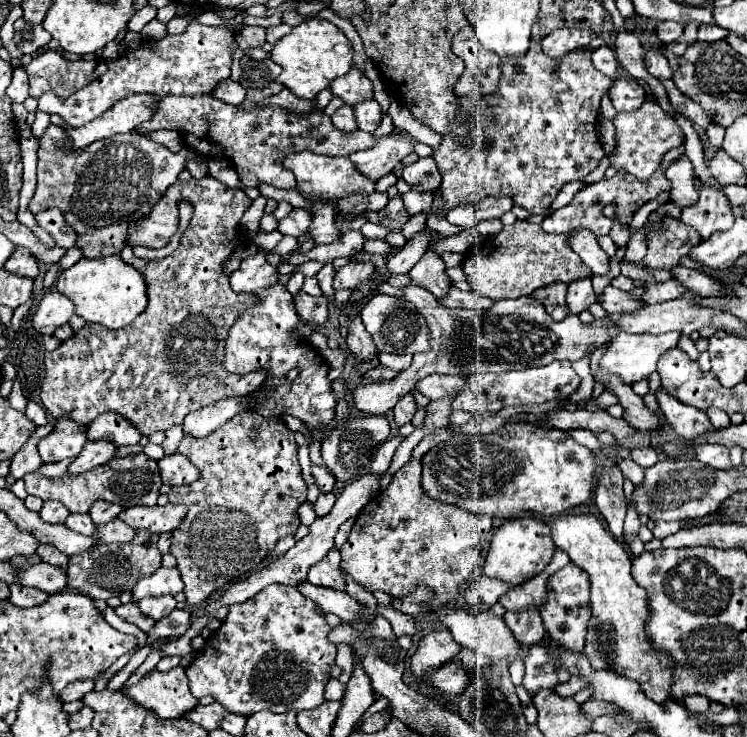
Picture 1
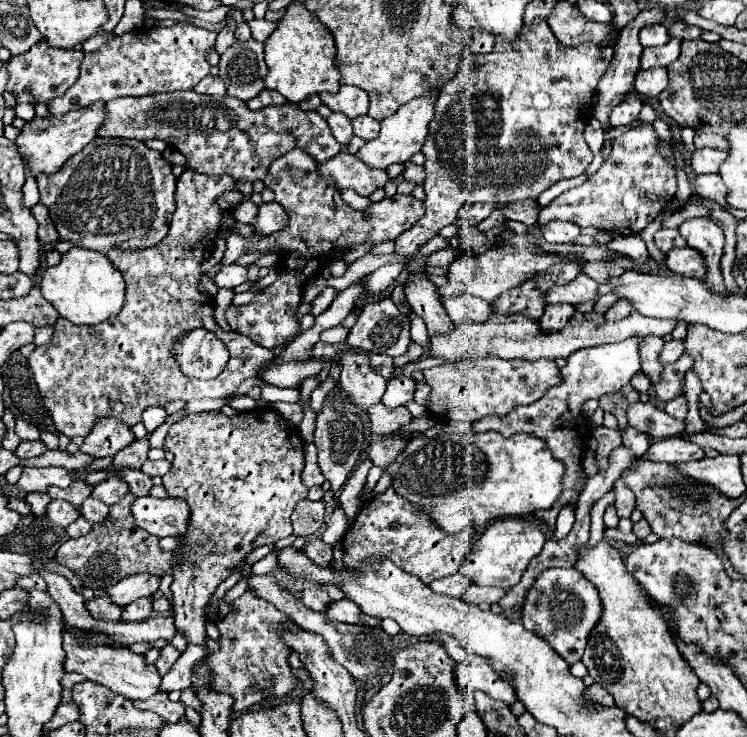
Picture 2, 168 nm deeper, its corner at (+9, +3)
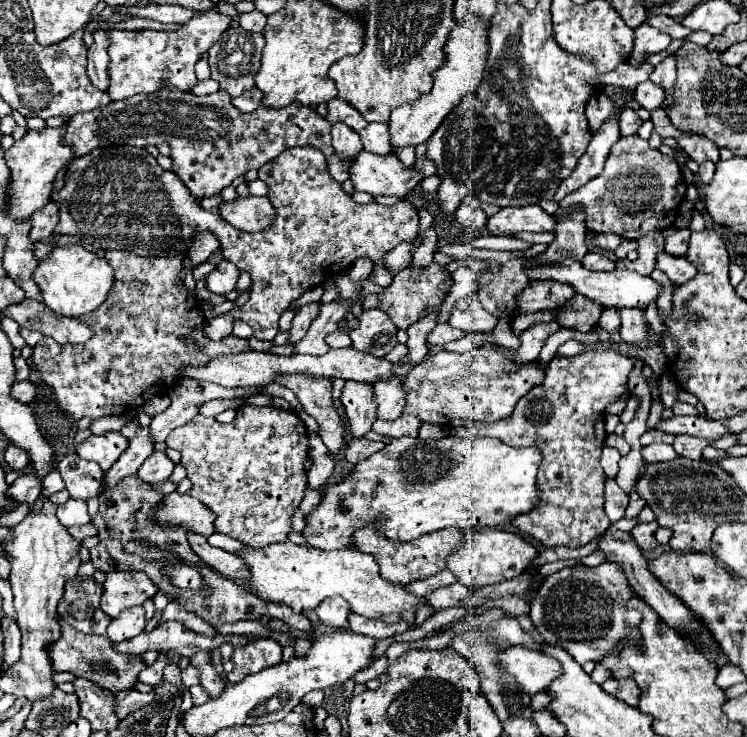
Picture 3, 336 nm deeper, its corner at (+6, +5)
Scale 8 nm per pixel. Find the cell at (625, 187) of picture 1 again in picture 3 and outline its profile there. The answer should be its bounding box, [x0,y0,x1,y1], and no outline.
[559,136,685,240]

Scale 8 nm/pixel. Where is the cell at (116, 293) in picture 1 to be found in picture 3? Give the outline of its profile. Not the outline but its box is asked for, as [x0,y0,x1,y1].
[33,244,113,318]

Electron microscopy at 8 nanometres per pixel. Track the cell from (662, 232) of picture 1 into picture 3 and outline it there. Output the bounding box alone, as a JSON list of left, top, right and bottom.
[665,230,689,256]

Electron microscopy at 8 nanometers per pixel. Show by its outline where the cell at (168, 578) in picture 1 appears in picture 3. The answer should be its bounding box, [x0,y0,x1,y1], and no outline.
[101,570,157,618]

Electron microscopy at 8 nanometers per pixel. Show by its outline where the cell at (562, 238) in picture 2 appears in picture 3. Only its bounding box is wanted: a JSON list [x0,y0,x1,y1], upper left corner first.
[487,206,555,236]

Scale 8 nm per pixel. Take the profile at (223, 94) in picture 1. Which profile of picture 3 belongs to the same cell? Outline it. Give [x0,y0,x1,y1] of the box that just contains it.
[191,80,219,96]

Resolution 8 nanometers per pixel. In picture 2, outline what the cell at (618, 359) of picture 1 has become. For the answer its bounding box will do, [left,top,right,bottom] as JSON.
[474,338,640,528]

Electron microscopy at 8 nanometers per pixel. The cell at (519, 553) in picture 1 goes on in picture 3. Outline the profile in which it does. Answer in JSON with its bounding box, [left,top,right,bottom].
[447,528,537,586]

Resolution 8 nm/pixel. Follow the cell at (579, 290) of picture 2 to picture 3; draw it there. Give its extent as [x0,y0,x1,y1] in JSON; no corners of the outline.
[517,282,575,312]

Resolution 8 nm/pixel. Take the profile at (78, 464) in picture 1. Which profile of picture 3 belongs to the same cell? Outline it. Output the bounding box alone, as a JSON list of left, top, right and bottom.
[9,472,41,504]

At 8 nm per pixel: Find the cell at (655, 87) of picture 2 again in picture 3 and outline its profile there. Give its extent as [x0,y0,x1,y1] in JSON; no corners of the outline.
[633,80,665,110]

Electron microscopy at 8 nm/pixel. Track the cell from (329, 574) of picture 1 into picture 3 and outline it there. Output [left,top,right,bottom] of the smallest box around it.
[317,598,349,628]

